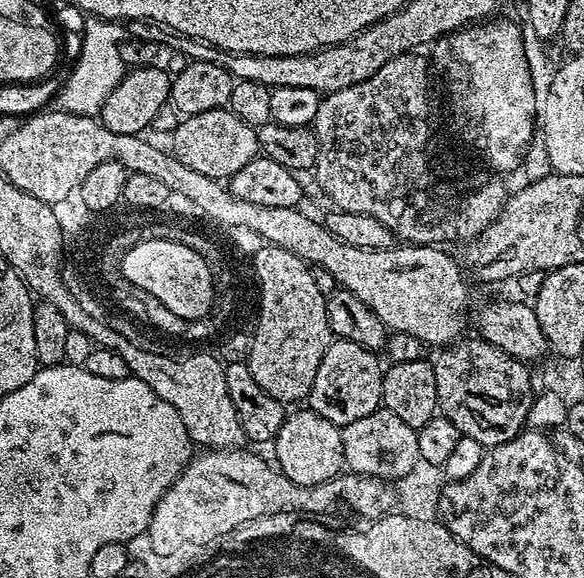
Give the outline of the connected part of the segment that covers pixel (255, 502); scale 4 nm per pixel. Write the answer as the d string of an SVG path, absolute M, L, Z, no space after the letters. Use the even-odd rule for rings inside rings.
M247 449L203 450L195 454L178 479L160 497L150 518L158 552L171 552L177 543L213 538L218 532L245 528L251 516L281 507L314 507L314 495L296 485L275 464Z

